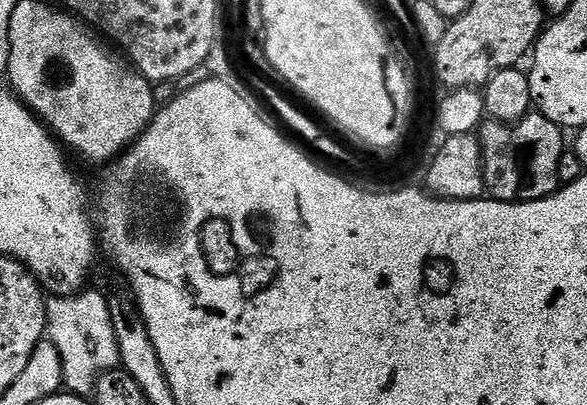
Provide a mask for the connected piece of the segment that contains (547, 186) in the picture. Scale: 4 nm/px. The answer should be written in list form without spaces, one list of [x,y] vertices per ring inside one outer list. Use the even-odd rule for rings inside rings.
[[[529,113],[513,124],[485,122],[478,131],[485,192],[503,203],[518,203],[550,197],[560,190],[558,161],[566,150],[564,135],[557,123],[539,113]]]

